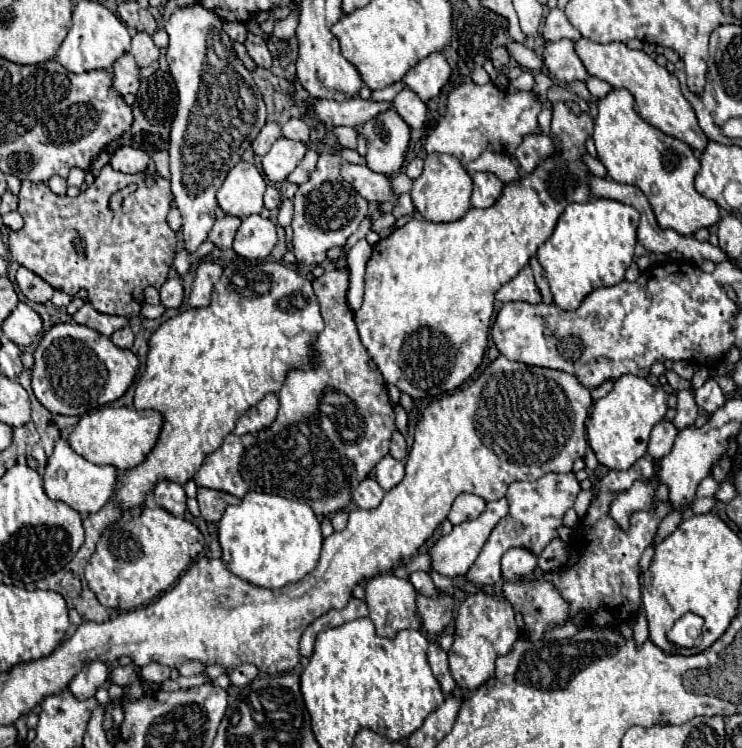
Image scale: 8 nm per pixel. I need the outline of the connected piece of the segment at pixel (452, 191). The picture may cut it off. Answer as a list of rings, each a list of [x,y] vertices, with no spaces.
[[[428,154],[424,160],[422,174],[412,180],[412,202],[416,212],[430,222],[454,222],[460,220],[470,210],[470,194],[472,194],[472,178],[464,170],[464,166],[448,154]]]

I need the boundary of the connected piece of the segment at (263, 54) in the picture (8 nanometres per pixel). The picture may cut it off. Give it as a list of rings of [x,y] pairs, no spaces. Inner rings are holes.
[[[246,32],[246,40],[244,40],[244,46],[250,54],[250,58],[260,66],[260,68],[270,68],[272,66],[272,54],[266,46],[266,40],[258,34],[252,34],[252,32]]]

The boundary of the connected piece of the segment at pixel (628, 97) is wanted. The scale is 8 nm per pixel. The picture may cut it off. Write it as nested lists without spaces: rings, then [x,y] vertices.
[[[620,88],[612,90],[598,102],[594,142],[600,162],[606,166],[612,180],[638,186],[648,198],[660,228],[672,228],[682,236],[692,236],[700,228],[714,226],[720,220],[720,210],[714,200],[704,198],[694,188],[694,178],[700,170],[700,160],[692,148],[654,128],[634,110],[634,96]]]

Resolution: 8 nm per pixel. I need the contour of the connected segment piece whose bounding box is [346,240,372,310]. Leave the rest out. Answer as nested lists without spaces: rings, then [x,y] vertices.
[[[358,240],[352,250],[348,252],[348,266],[350,266],[350,288],[348,288],[348,304],[352,310],[358,310],[362,306],[362,294],[364,294],[364,266],[370,258],[372,248],[366,240]]]

